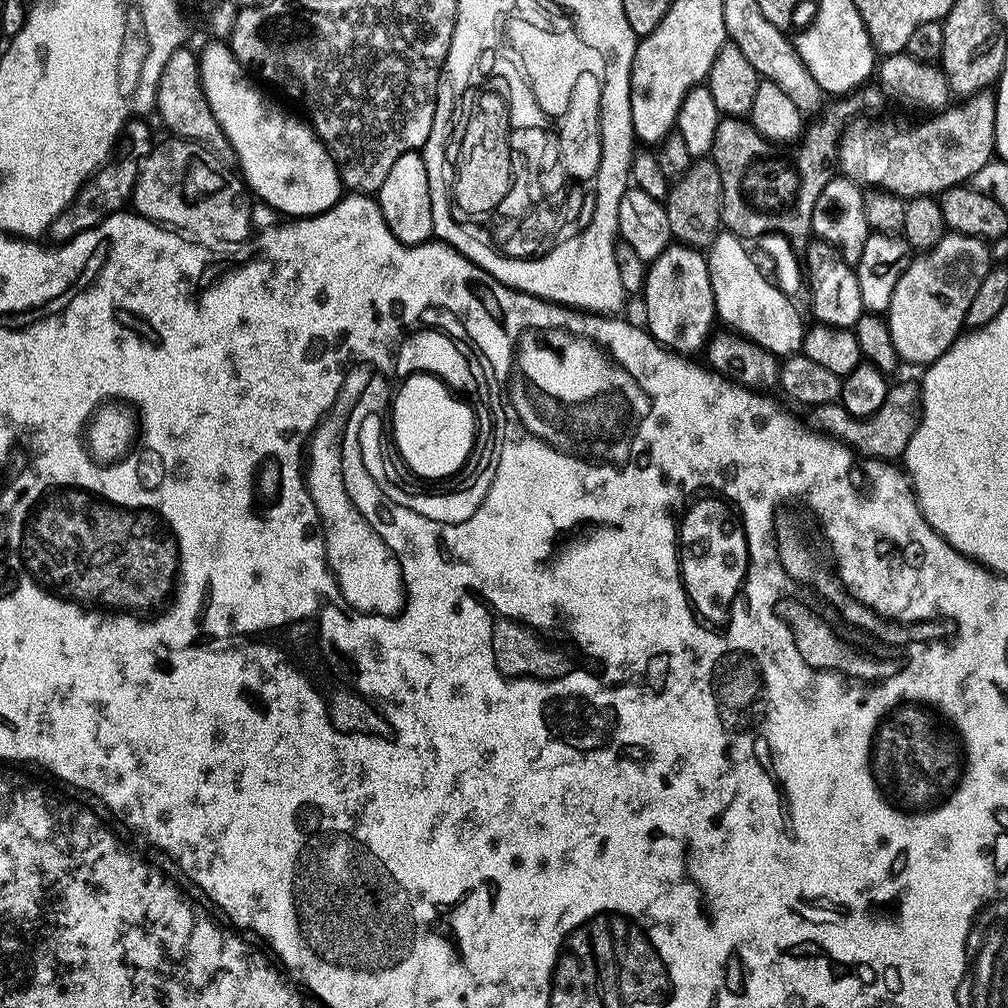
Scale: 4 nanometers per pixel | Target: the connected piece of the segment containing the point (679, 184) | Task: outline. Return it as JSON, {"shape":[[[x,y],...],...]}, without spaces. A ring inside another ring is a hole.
{"shape":[[[700,158],[691,165],[680,180],[671,185],[666,201],[673,241],[697,250],[707,250],[722,231],[724,187],[716,161]]]}

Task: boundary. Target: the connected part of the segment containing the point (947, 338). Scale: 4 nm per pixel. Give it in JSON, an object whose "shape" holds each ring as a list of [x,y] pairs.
{"shape":[[[948,234],[931,252],[917,255],[909,263],[886,313],[894,350],[898,350],[905,365],[931,366],[961,339],[970,305],[994,266],[994,260],[988,257],[988,248],[987,243],[971,240],[969,236]]]}

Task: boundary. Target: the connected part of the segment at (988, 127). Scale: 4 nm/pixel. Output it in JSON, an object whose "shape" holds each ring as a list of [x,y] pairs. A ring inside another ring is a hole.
{"shape":[[[991,91],[979,92],[963,101],[961,108],[949,106],[939,114],[929,115],[921,124],[879,124],[876,120],[859,118],[849,125],[838,141],[838,164],[847,179],[868,190],[892,193],[905,202],[917,198],[936,198],[951,188],[975,181],[978,170],[993,163],[996,156],[994,129],[996,101]]]}

